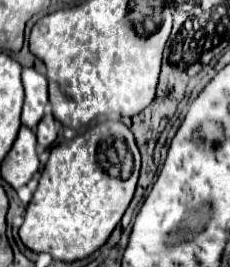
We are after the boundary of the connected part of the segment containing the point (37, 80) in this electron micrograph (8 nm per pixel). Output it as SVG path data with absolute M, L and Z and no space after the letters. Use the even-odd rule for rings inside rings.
M23 68L21 78L26 90L26 100L21 111L20 128L34 128L42 120L48 106L48 80L34 68Z

